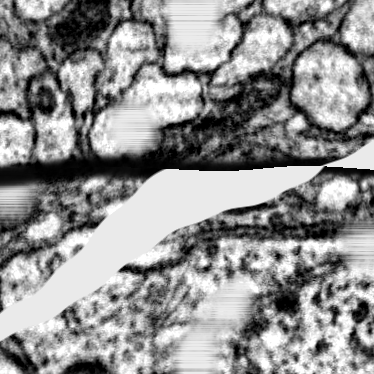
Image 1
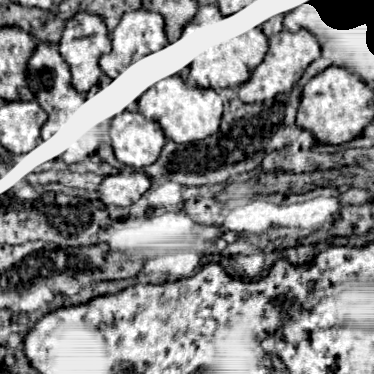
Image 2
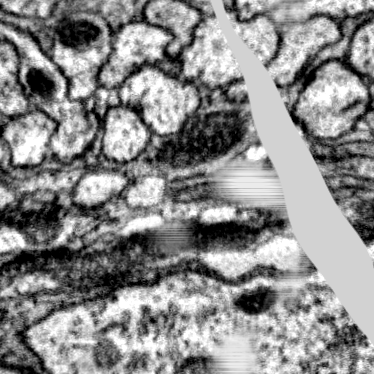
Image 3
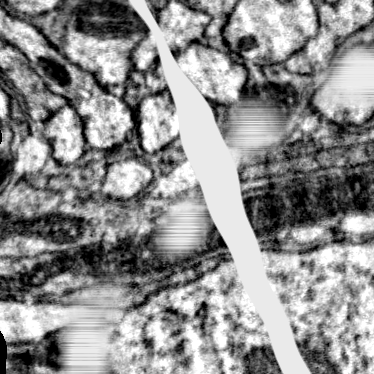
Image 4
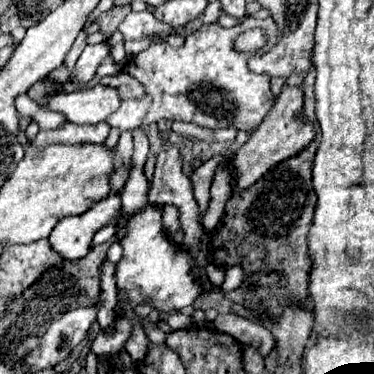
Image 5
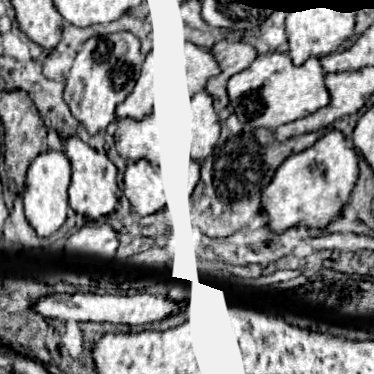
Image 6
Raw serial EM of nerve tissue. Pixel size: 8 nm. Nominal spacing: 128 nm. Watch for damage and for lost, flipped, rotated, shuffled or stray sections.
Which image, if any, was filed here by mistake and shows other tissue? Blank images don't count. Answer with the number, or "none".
5

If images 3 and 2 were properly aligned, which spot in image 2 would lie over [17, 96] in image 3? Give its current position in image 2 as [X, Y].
[17, 85]

